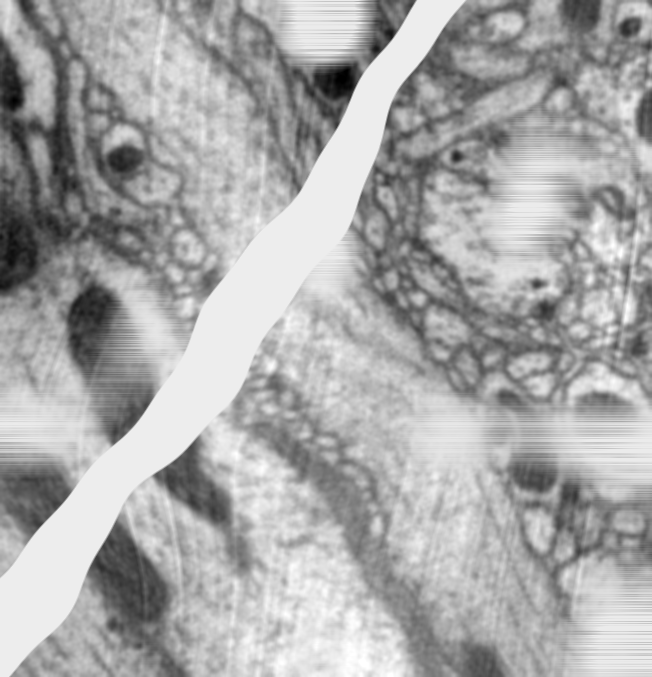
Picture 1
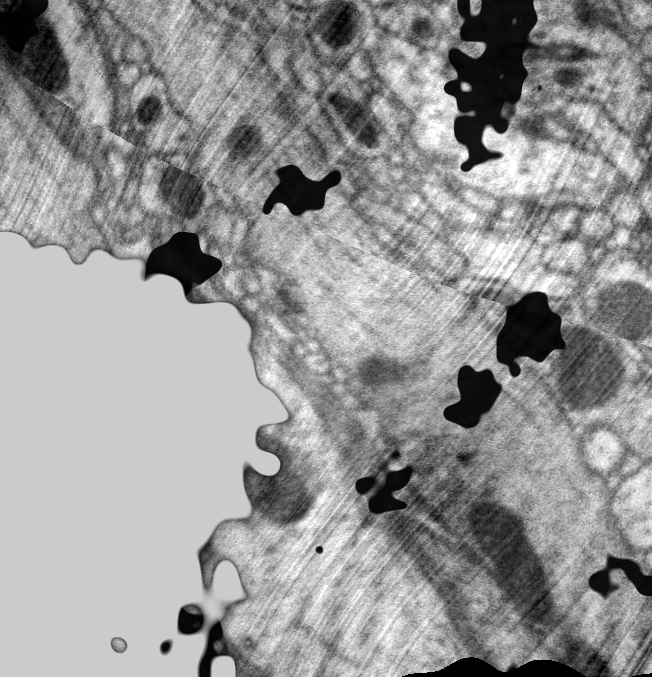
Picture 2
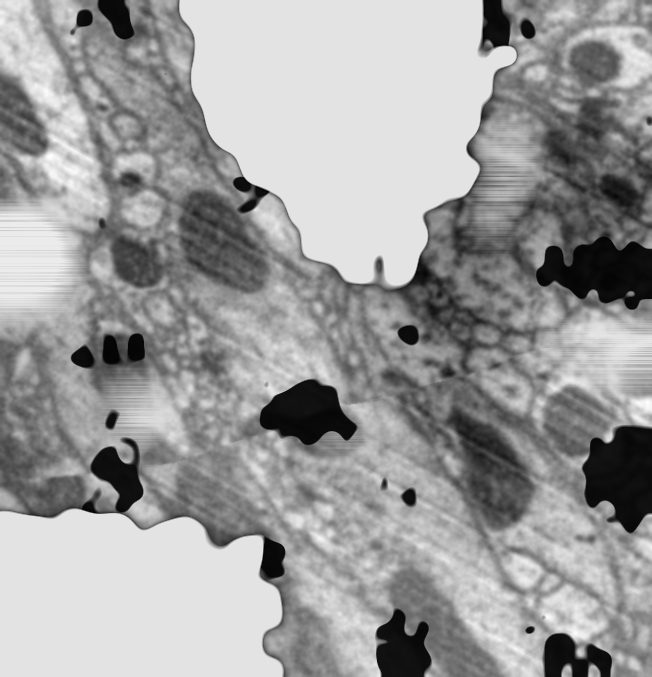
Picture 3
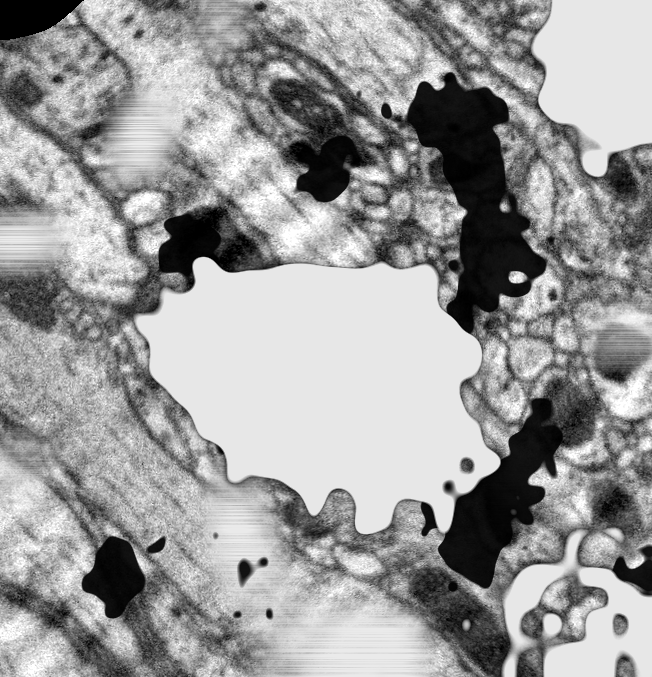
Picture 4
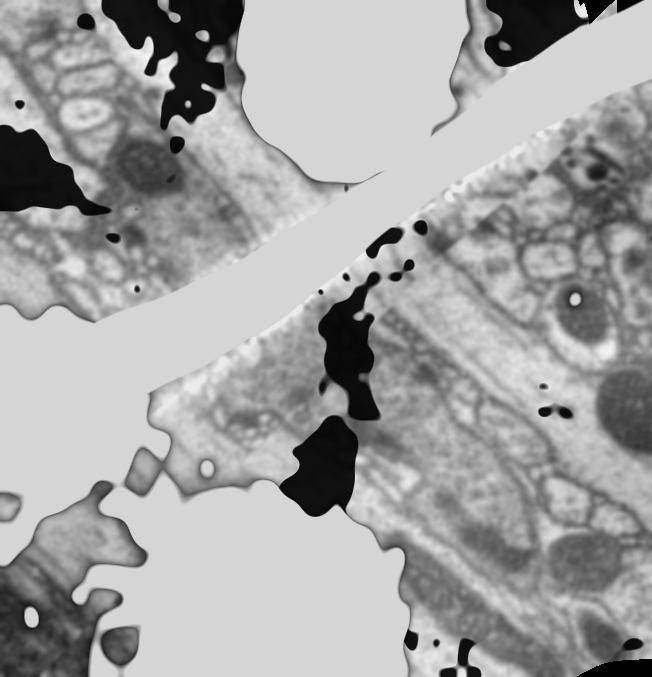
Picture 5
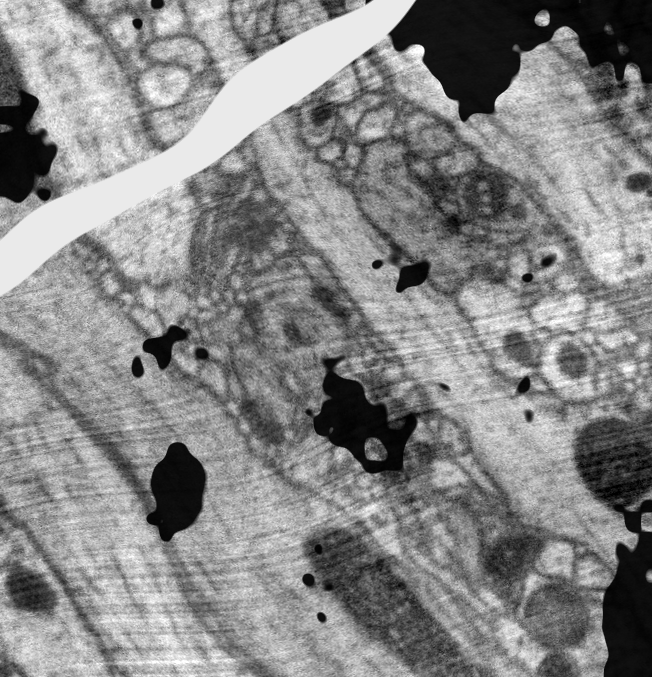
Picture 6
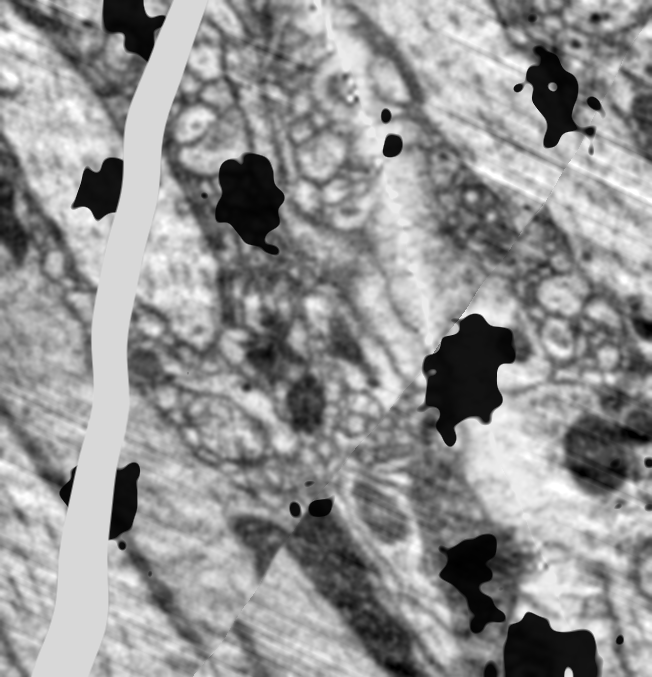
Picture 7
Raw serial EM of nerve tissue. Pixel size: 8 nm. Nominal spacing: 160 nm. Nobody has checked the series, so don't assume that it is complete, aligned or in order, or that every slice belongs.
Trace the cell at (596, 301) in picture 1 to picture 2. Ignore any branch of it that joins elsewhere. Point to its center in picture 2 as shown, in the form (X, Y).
(625, 207)

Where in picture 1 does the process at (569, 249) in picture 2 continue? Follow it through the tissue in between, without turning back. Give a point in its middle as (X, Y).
(532, 362)

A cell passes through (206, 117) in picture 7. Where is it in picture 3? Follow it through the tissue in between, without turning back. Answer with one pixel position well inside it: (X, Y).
(128, 170)

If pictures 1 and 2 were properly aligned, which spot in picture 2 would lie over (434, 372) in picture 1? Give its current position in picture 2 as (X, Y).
(459, 301)

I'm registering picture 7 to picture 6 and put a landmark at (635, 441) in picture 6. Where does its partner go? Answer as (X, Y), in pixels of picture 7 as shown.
(617, 437)

